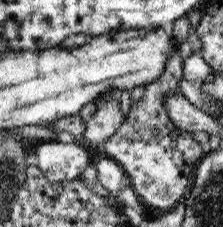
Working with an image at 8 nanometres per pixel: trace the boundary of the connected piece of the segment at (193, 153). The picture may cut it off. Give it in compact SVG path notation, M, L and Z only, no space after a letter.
M180 16L172 25L171 36L179 45L179 50L167 59L164 75L156 79L156 83L145 85L140 100L131 100L128 116L123 119L116 133L103 143L106 155L116 160L127 173L130 186L140 202L166 211L172 210L180 200L184 200L193 181L195 165L206 155L200 150L198 142L193 140L193 132L174 125L163 103L164 94L180 92L178 84L184 79L184 58L193 53L187 45L188 35L192 31L188 16Z

